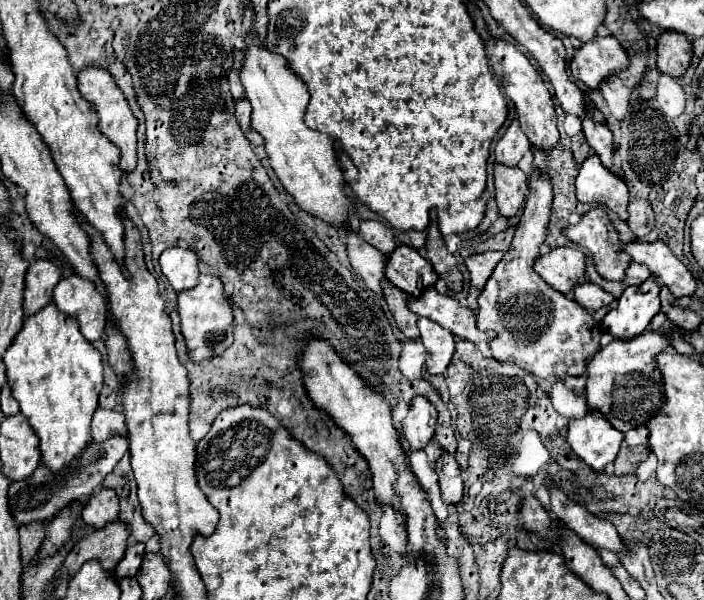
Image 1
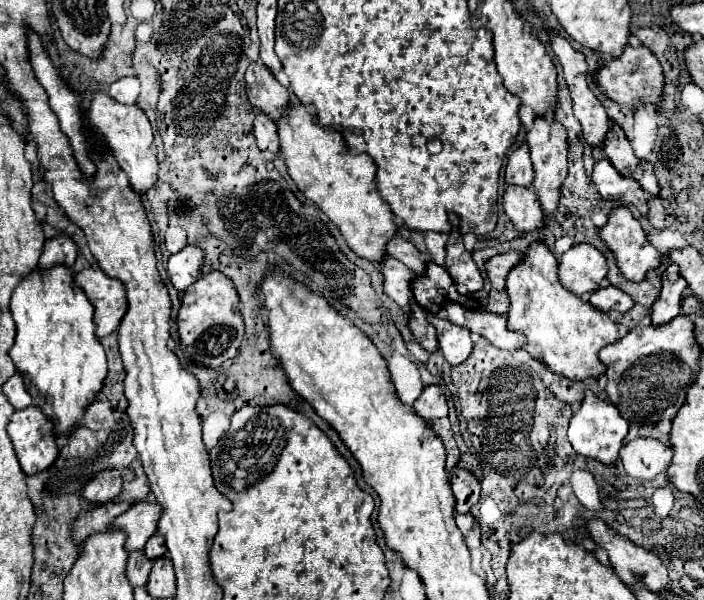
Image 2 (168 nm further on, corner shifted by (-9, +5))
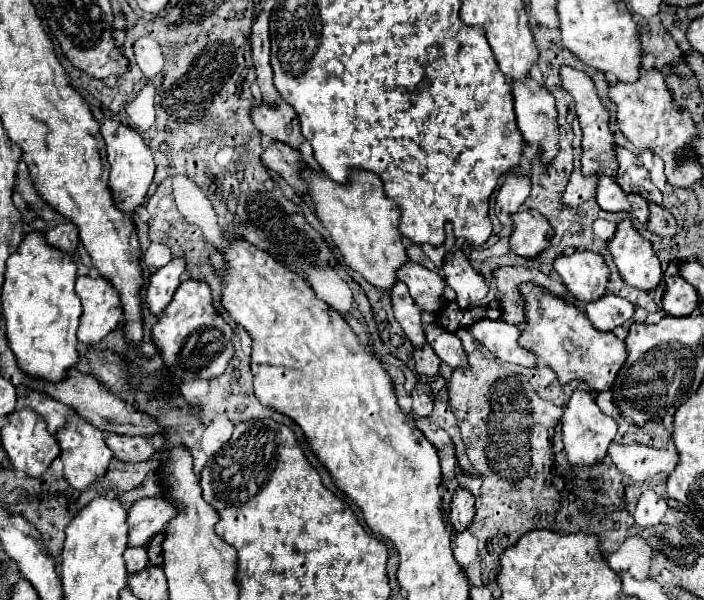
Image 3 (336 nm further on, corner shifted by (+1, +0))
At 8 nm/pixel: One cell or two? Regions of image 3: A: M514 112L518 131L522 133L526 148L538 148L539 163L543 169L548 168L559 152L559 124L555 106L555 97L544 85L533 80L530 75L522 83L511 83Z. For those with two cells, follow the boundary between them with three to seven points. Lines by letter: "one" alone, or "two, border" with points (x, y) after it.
A: one

